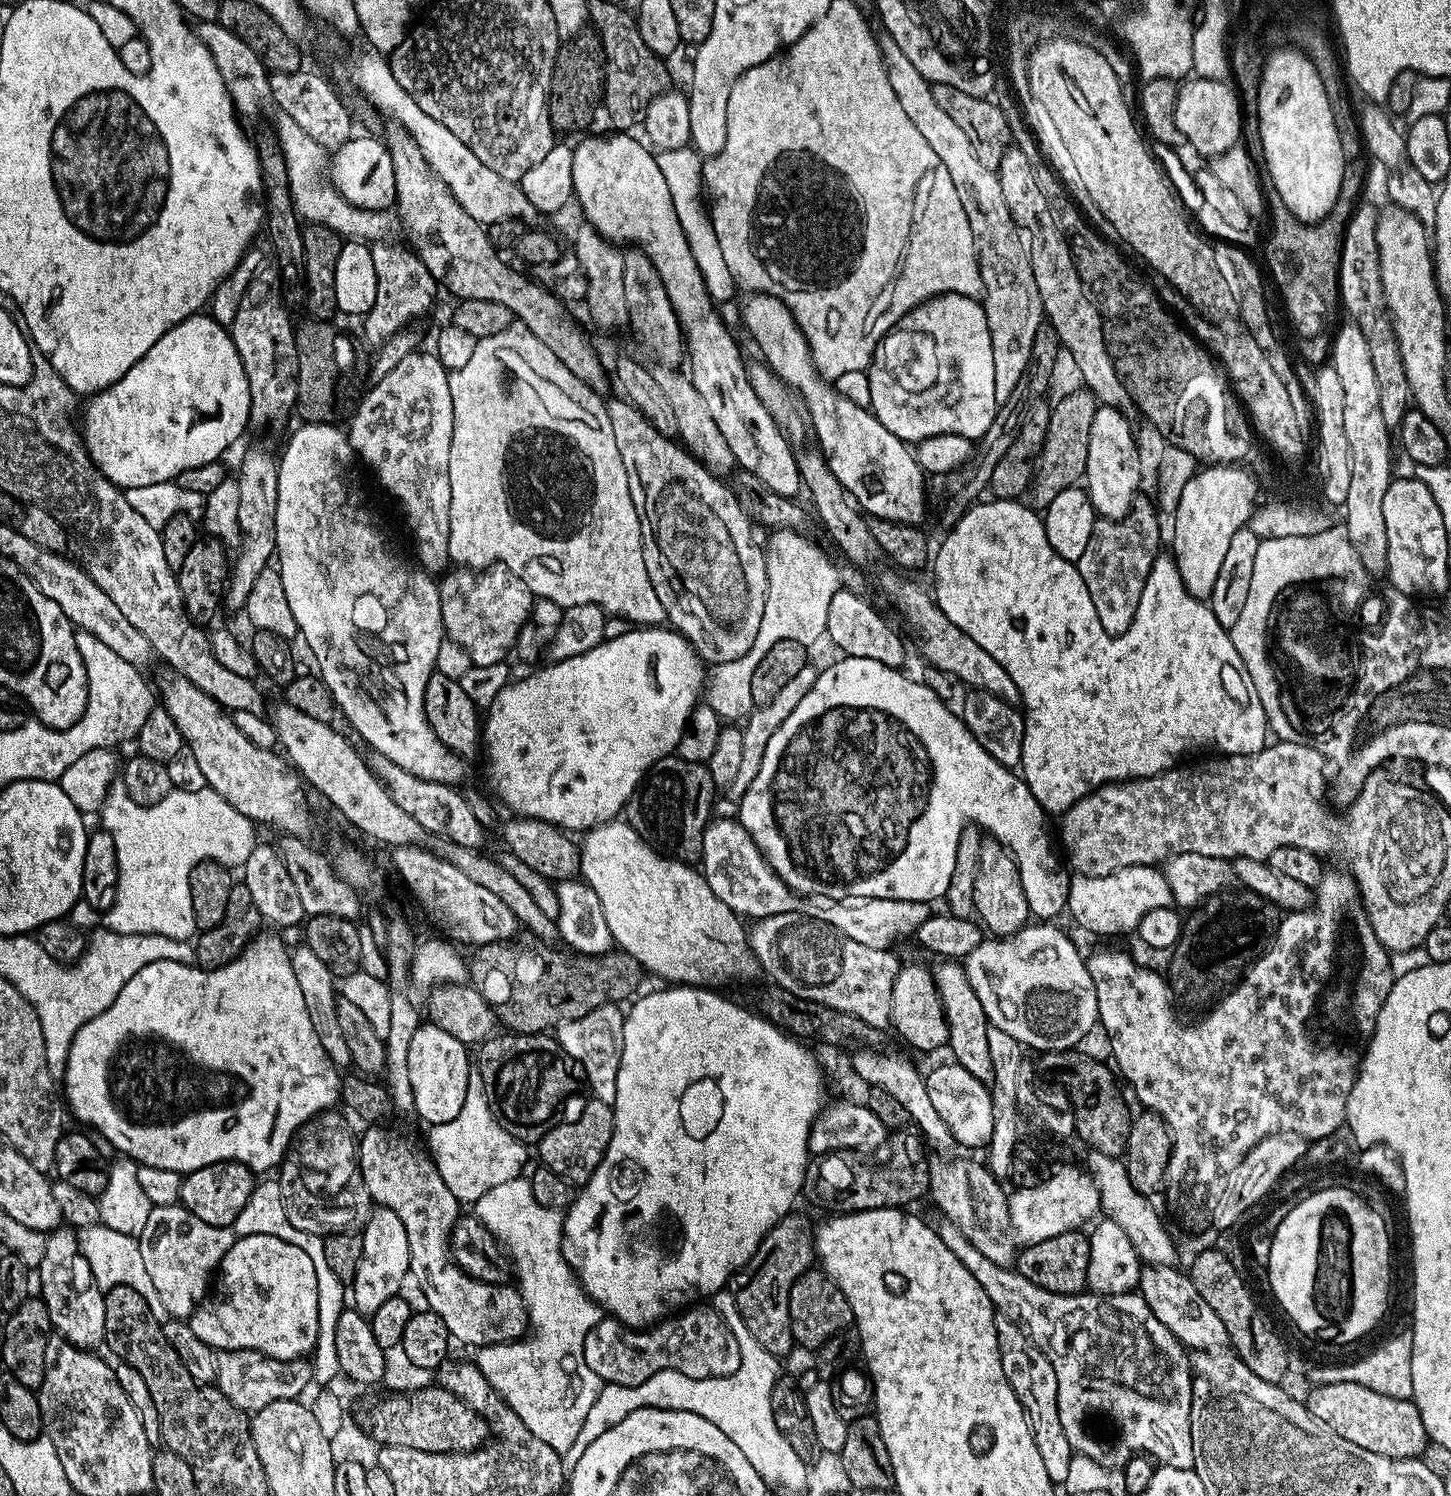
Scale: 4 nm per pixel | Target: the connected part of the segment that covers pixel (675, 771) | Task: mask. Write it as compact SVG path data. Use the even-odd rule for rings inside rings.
M673 754L659 760L644 775L635 794L629 798L623 815L626 823L660 855L695 865L702 854L704 832L714 816L712 799L716 795L718 789L714 778L710 778L707 764L686 762Z

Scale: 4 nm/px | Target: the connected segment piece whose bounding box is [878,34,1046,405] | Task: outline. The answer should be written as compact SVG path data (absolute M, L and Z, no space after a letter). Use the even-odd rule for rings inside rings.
M884 34L878 43L884 55L884 69L890 78L890 86L894 94L898 94L898 102L902 102L902 110L906 110L910 122L918 126L918 134L926 138L934 154L942 158L942 166L946 166L950 173L950 182L954 182L954 190L958 190L958 198L970 218L984 287L982 303L994 346L994 398L997 405L1007 404L1022 374L1028 369L1034 334L1038 334L1046 320L1038 282L1034 282L1034 270L1030 270L1025 241L1020 241L1022 233L1006 206L999 175L982 166L978 154L974 154L974 146L970 146L970 138L966 138L966 133L958 127L954 118L950 118L950 114L934 102L932 85L918 74L918 70L914 70L910 58L898 50L898 42Z

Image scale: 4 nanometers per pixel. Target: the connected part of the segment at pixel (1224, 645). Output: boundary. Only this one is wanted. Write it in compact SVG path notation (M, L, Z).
M985 499L972 505L972 509L958 523L955 528L947 533L944 545L935 549L934 559L931 561L932 584L936 604L962 630L962 634L970 634L1010 678L1014 678L1014 686L1020 691L1020 704L1025 709L1024 737L1022 738L1022 758L1019 771L1024 780L1030 786L1030 794L1038 798L1038 802L1044 807L1045 813L1063 814L1070 806L1074 806L1084 796L1101 788L1103 784L1123 782L1126 780L1141 780L1156 776L1159 772L1165 772L1168 768L1177 767L1179 758L1183 752L1196 752L1199 748L1213 748L1213 753L1225 756L1241 756L1242 754L1254 754L1262 750L1269 743L1268 727L1270 721L1266 710L1262 710L1262 702L1258 698L1258 690L1254 690L1254 682L1250 682L1250 674L1238 654L1234 650L1234 642L1229 629L1224 628L1214 618L1211 607L1205 601L1194 598L1186 590L1182 582L1182 574L1178 574L1178 566L1171 555L1157 555L1154 566L1146 578L1146 586L1142 590L1142 598L1138 602L1136 622L1117 638L1106 634L1101 624L1096 622L1094 602L1090 602L1090 590L1086 590L1086 582L1082 582L1082 574L1078 574L1075 563L1058 554L1054 554L1054 546L1050 546L1050 538L1046 538L1044 521L1041 513L1035 507L1019 499L998 500Z

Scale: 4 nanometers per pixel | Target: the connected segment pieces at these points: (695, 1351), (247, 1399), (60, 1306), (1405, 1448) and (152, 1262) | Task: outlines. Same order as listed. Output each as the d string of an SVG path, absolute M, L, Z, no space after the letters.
M692 1306L650 1328L628 1328L621 1320L602 1318L586 1334L584 1357L604 1384L638 1386L662 1370L678 1370L695 1380L729 1376L738 1370L740 1347L734 1329L715 1308Z
M254 1350L220 1352L216 1357L215 1387L219 1388L238 1410L249 1414L261 1412L270 1402L303 1397L304 1387L313 1383L313 1365L307 1359L275 1360Z
M61 1226L47 1233L40 1253L38 1275L38 1296L50 1314L53 1329L79 1348L99 1349L104 1344L106 1330L104 1292L96 1284L90 1262L86 1262L86 1258L80 1253L80 1237L71 1227Z
M1333 1382L1318 1384L1306 1396L1310 1414L1318 1418L1318 1422L1326 1422L1334 1434L1346 1438L1346 1442L1354 1442L1354 1446L1362 1446L1362 1450L1370 1450L1373 1454L1382 1454L1382 1458L1398 1458L1399 1460L1415 1460L1423 1457L1424 1447L1430 1441L1426 1434L1426 1426L1422 1426L1422 1414L1418 1414L1418 1406L1410 1400L1390 1398L1386 1394L1378 1394L1378 1390L1370 1390L1370 1386L1362 1386L1358 1382Z
M179 1204L153 1207L138 1239L150 1282L154 1282L156 1300L168 1311L169 1317L188 1320L196 1313L196 1307L208 1295L222 1258L226 1258L226 1252L234 1246L236 1237L231 1228L210 1226L210 1222L194 1218L190 1210Z

